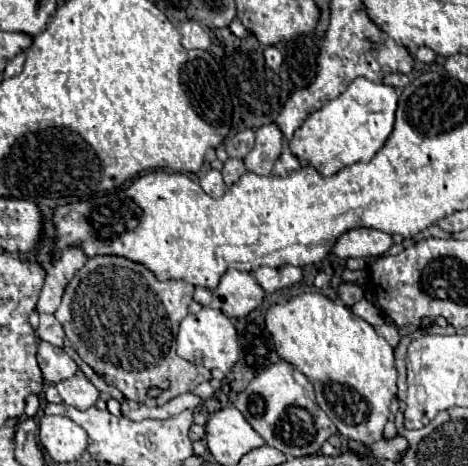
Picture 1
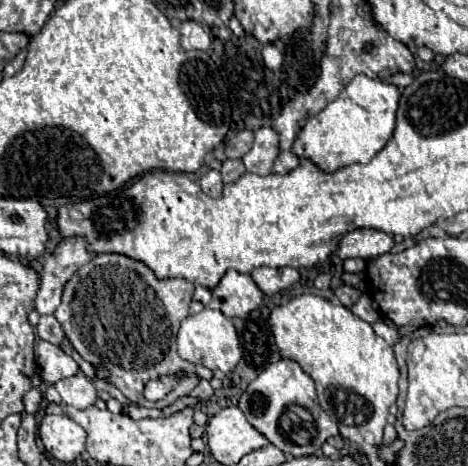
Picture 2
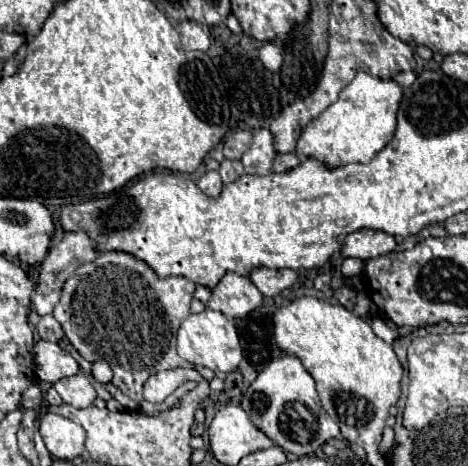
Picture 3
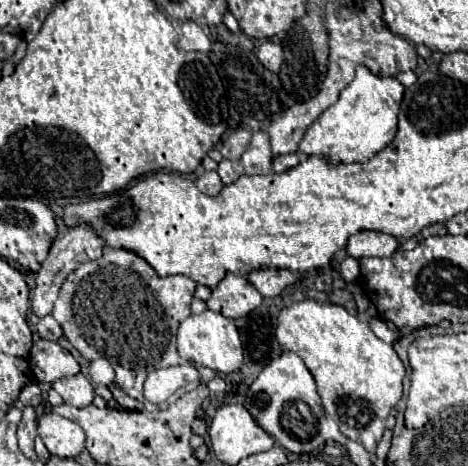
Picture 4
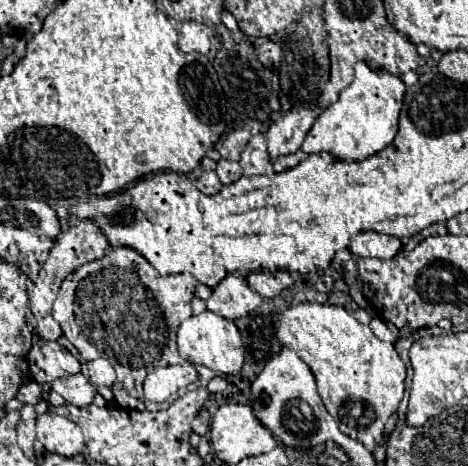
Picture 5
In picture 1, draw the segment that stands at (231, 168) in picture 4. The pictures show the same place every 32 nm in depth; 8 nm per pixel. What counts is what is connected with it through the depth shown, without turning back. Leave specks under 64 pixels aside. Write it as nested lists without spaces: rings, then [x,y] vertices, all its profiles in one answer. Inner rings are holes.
[[[230,158],[230,160],[224,164],[222,174],[224,174],[224,182],[226,182],[226,184],[234,184],[234,182],[238,182],[240,176],[246,174],[244,160],[232,160],[232,158]]]

